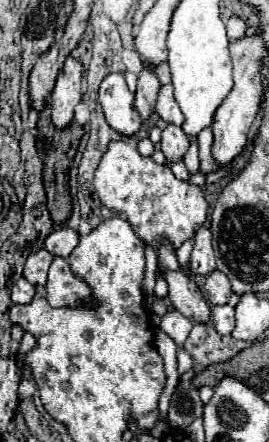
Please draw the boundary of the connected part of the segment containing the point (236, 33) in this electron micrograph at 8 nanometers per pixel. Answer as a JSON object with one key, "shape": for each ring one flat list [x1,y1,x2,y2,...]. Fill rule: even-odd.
{"shape":[[230,18,228,20,228,38,234,42,234,40,240,40,246,36,246,22,240,20,240,18]]}

